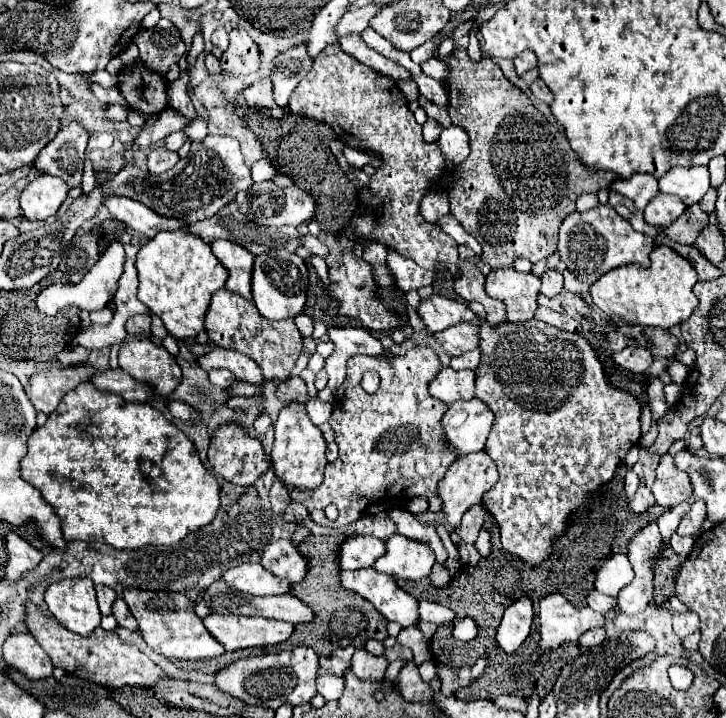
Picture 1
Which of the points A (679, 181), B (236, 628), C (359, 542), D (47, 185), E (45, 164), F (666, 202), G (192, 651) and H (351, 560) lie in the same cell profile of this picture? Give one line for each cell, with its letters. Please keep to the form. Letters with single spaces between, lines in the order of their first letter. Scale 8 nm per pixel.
A
B
C H
D
E
F
G

